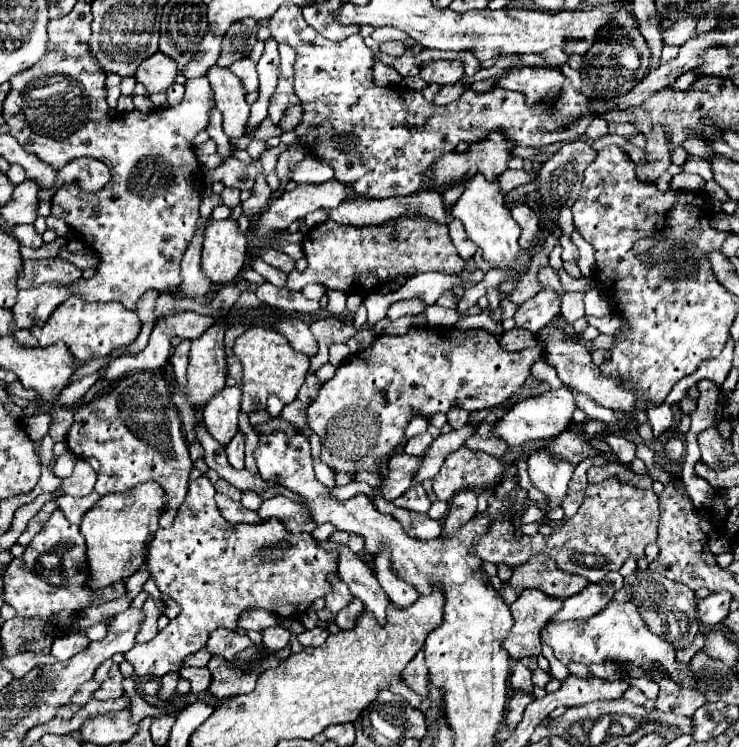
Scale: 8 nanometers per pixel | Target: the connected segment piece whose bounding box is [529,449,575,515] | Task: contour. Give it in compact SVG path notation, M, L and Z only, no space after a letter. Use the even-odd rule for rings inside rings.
M543 449L529 457L529 479L531 485L545 495L545 515L563 503L573 469L575 467L565 461L553 461Z

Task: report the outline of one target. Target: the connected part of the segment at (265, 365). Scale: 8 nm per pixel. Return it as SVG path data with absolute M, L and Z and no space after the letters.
M249 327L243 335L237 337L233 345L233 353L239 357L243 365L243 401L241 411L259 411L265 409L267 397L275 393L283 403L291 403L297 397L299 387L305 381L305 375L309 371L309 359L303 353L297 353L293 347L289 347L287 339L281 337L275 329L265 327Z

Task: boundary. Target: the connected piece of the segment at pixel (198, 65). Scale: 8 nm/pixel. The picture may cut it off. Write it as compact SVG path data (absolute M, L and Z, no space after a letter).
M207 33L199 45L199 51L197 55L193 57L193 61L187 63L183 75L187 79L191 77L203 77L207 73L207 69L217 63L219 59L219 53L221 53L221 41L223 37L221 35L215 35L215 33Z

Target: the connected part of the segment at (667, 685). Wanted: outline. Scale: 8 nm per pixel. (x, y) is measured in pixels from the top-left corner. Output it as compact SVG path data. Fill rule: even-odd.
M658 667L653 672L656 683L661 687L659 699L655 707L665 713L692 716L699 707L705 704L706 699L697 689L684 688L669 677L666 672Z

